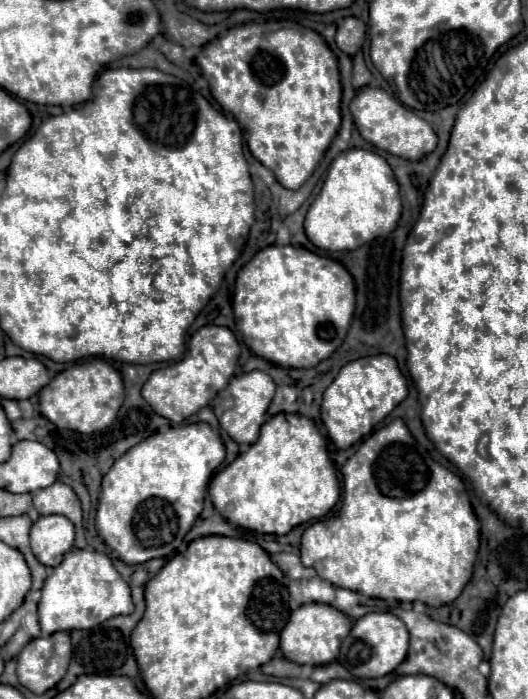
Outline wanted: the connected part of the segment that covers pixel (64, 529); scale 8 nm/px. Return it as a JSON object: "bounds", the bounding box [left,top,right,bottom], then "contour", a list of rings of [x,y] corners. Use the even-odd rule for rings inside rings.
{"bounds":[30,515,74,567],"contour":[[[62,515],[40,517],[30,531],[30,545],[42,565],[56,567],[74,545],[74,525]]]}

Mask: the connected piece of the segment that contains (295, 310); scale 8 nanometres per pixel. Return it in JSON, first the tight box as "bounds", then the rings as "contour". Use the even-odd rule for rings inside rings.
{"bounds":[234,245,356,369],"contour":[[[270,245],[264,247],[262,251],[258,251],[244,267],[242,267],[242,281],[240,281],[240,273],[236,277],[236,291],[234,291],[234,317],[236,317],[236,325],[240,329],[240,333],[244,335],[244,343],[262,359],[276,363],[280,367],[290,367],[290,369],[308,369],[308,367],[316,367],[320,361],[328,359],[344,341],[350,321],[352,321],[352,313],[354,313],[354,305],[356,305],[356,293],[354,293],[354,279],[350,277],[350,273],[346,271],[344,265],[340,265],[338,261],[312,253],[304,247],[296,247],[296,245]]]}

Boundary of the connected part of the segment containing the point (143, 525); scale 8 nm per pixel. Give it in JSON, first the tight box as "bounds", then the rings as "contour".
{"bounds":[96,423,224,565],"contour":[[[208,423],[170,427],[168,431],[154,433],[128,449],[122,457],[114,461],[114,465],[102,479],[102,493],[96,511],[96,529],[104,543],[112,551],[116,551],[118,557],[128,565],[146,563],[156,557],[172,557],[184,543],[184,535],[194,525],[196,517],[202,513],[208,481],[222,465],[224,455],[224,443]]]}

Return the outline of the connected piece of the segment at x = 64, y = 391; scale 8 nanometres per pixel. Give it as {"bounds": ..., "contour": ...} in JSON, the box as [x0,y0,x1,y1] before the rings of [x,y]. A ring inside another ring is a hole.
{"bounds":[38,359,124,433],"contour":[[[90,359],[78,365],[68,367],[58,373],[42,393],[38,393],[40,413],[50,419],[56,427],[78,431],[78,433],[94,433],[106,429],[114,419],[124,401],[124,385],[120,373],[106,363],[104,359]]]}

